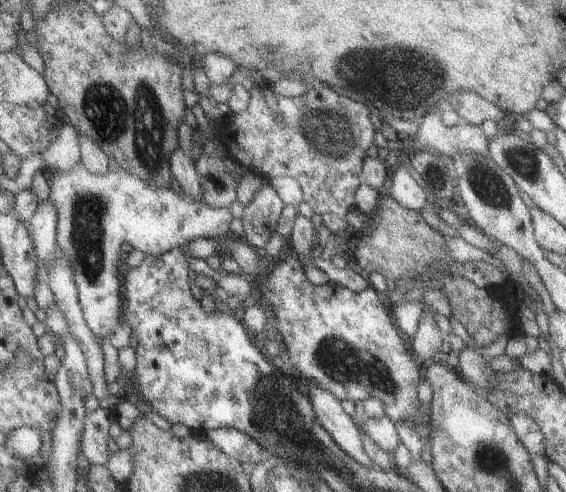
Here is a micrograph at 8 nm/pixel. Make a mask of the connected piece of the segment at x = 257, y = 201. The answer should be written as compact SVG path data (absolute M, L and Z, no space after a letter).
M267 183L254 193L251 201L243 206L241 237L251 247L263 247L267 238L275 231L283 203Z

